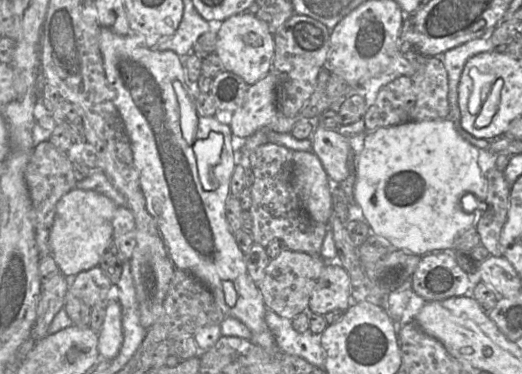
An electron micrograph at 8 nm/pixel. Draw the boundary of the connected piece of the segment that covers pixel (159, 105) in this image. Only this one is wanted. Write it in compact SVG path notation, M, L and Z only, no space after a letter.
M106 27L100 30L100 50L103 56L103 63L108 85L113 92L114 103L123 119L127 135L130 140L133 155L133 163L138 174L141 191L145 198L148 212L154 218L161 238L167 249L170 260L176 269L190 272L202 283L204 283L212 292L216 303L223 312L225 317L233 317L241 321L251 332L251 341L265 349L268 353L278 353L280 348L273 334L268 328L265 321L265 313L267 307L263 301L262 294L258 284L255 283L247 272L245 258L243 252L239 249L235 235L231 233L226 219L225 205L227 198L231 195L230 182L237 163L235 147L233 147L233 138L231 127L219 122L215 116L202 116L196 107L196 97L190 89L190 82L186 77L186 68L183 65L181 57L171 50L156 50L145 46L139 42L133 34L120 36Z

